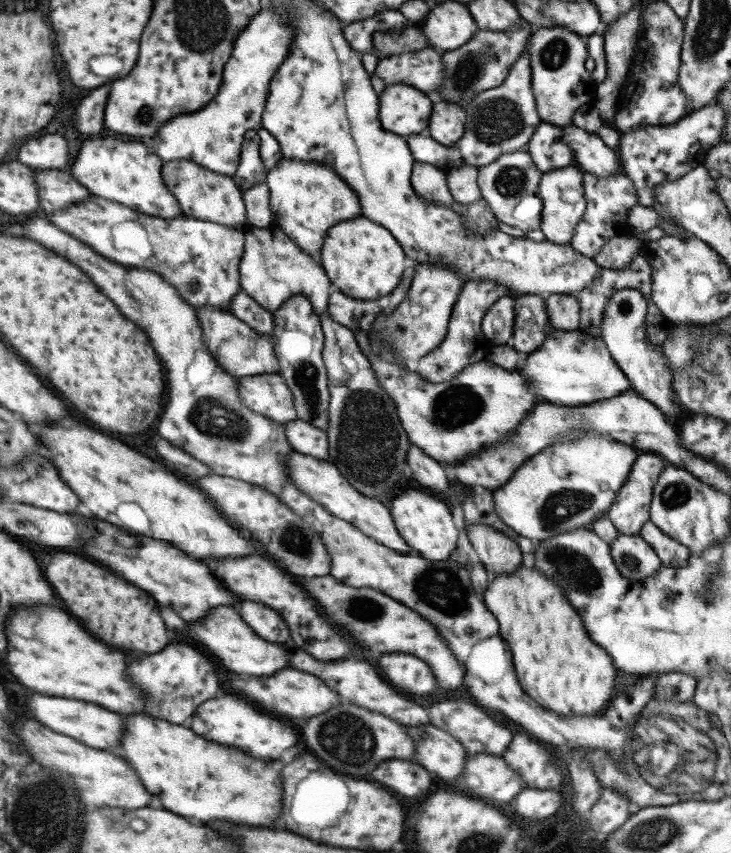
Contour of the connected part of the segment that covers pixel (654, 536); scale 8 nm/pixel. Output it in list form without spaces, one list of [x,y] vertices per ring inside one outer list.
[[[651,521],[644,522],[638,535],[653,549],[660,560],[661,567],[681,568],[686,566],[689,549],[676,540],[669,538],[662,530],[659,530]]]

